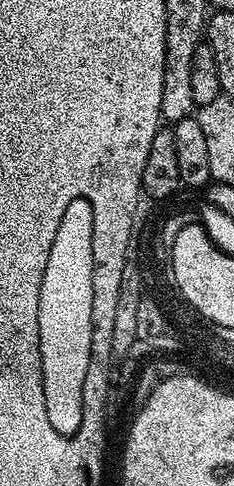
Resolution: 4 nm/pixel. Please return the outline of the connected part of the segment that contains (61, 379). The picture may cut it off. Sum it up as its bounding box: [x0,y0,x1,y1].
[37,196,95,436]

